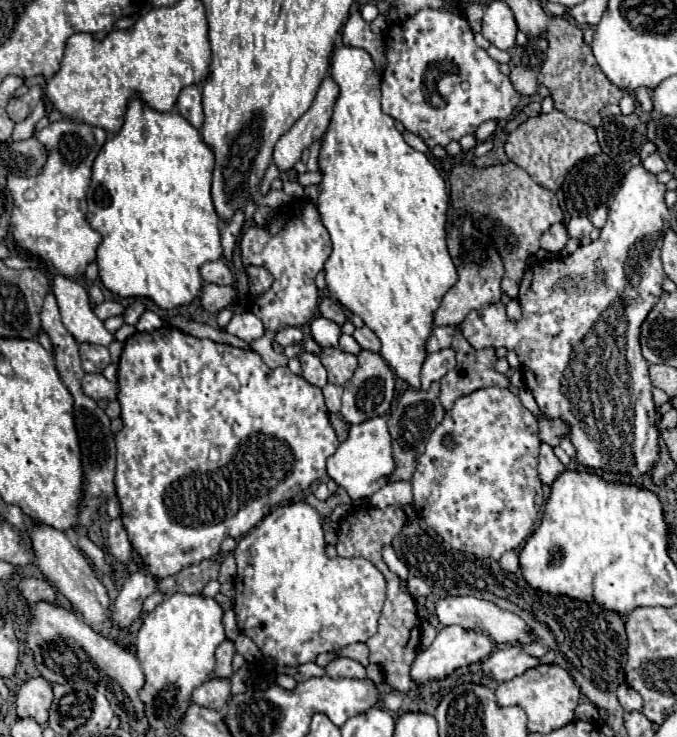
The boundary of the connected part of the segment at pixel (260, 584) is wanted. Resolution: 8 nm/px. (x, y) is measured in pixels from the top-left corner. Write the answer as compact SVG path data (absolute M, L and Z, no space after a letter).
M290 502L286 506L278 506L274 508L256 528L252 528L246 536L240 538L236 550L234 550L234 558L236 558L236 564L238 564L238 574L234 578L234 612L236 612L236 622L238 622L238 628L244 636L248 636L262 652L264 656L264 662L260 666L260 672L262 674L278 674L276 672L276 664L278 666L292 666L292 668L298 668L306 662L314 662L318 654L322 652L334 652L334 650L340 650L348 644L354 644L354 642L366 642L368 638L372 638L378 630L378 618L380 618L380 610L382 610L382 604L384 604L384 598L386 598L386 580L382 576L382 572L372 564L368 562L366 558L328 558L326 552L324 552L324 532L322 532L322 518L320 514L308 506L306 502Z

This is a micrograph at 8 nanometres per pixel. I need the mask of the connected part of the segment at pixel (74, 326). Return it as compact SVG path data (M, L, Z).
M56 276L52 292L58 300L62 322L77 342L110 346L114 336L94 314L86 288L66 276Z

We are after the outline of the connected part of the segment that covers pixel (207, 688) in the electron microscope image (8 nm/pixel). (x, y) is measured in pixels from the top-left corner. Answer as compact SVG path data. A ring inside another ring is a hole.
M212 678L192 692L192 702L210 710L222 710L230 696L230 680Z

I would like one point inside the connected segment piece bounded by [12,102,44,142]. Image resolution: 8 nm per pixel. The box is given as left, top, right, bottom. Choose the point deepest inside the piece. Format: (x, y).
(23, 130)

